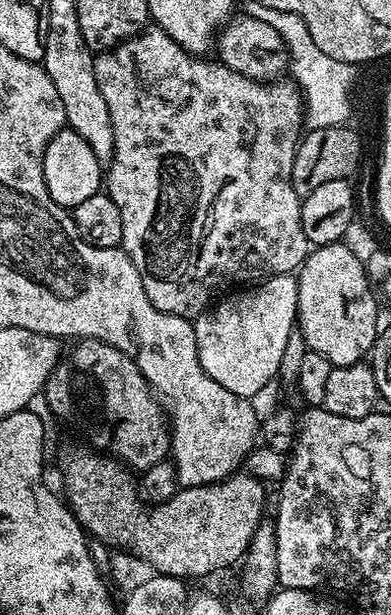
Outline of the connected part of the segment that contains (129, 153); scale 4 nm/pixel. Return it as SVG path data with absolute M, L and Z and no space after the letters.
M148 27L143 33L101 52L94 63L94 79L98 79L98 91L102 91L102 99L106 99L110 127L114 129L114 151L112 160L106 165L106 192L114 199L114 203L118 203L118 211L122 211L122 248L134 267L138 267L138 275L142 275L142 287L146 287L150 303L154 303L158 311L189 319L199 317L213 304L217 295L233 287L267 281L269 277L283 273L295 274L310 252L310 242L306 239L306 231L302 231L300 218L302 197L292 186L294 155L302 140L302 126L306 121L299 85L292 79L255 81L246 75L238 75L238 71L230 71L230 67L220 64L219 60L208 59L207 56L188 53L178 47L178 43L174 43L166 31Z

